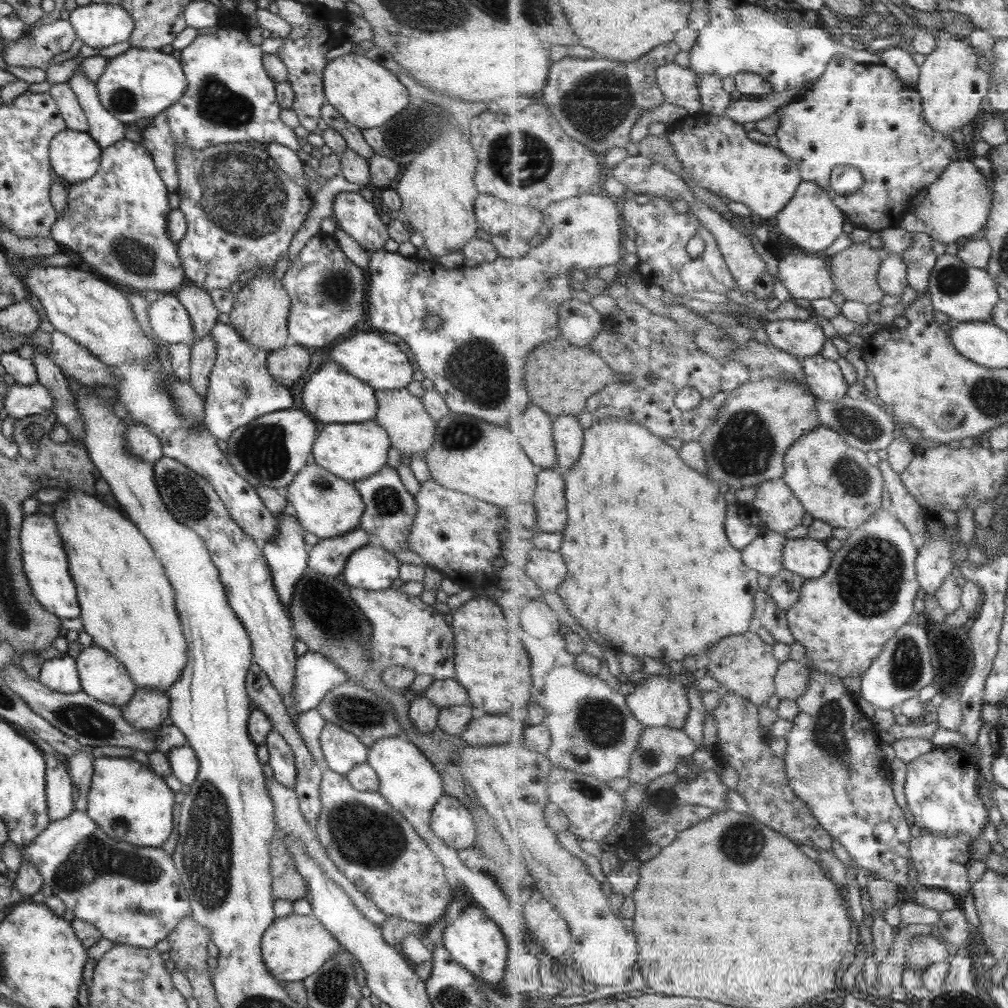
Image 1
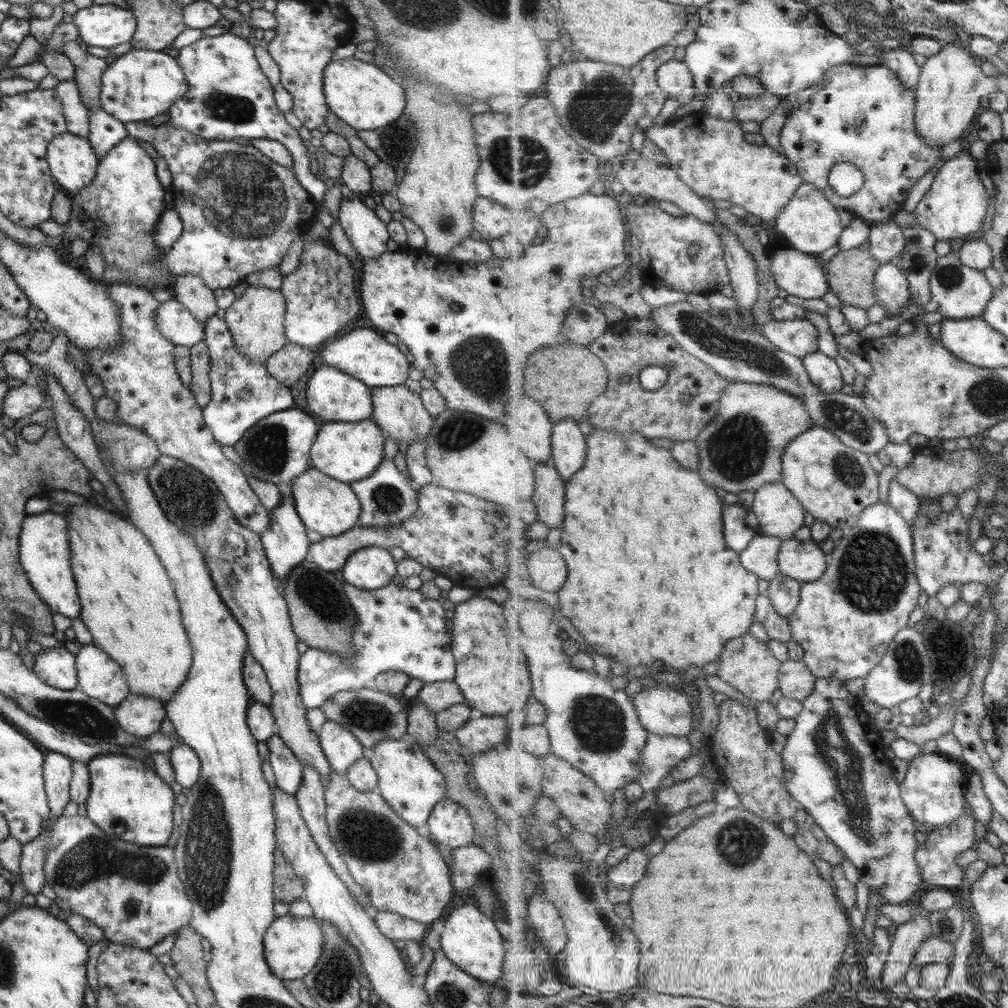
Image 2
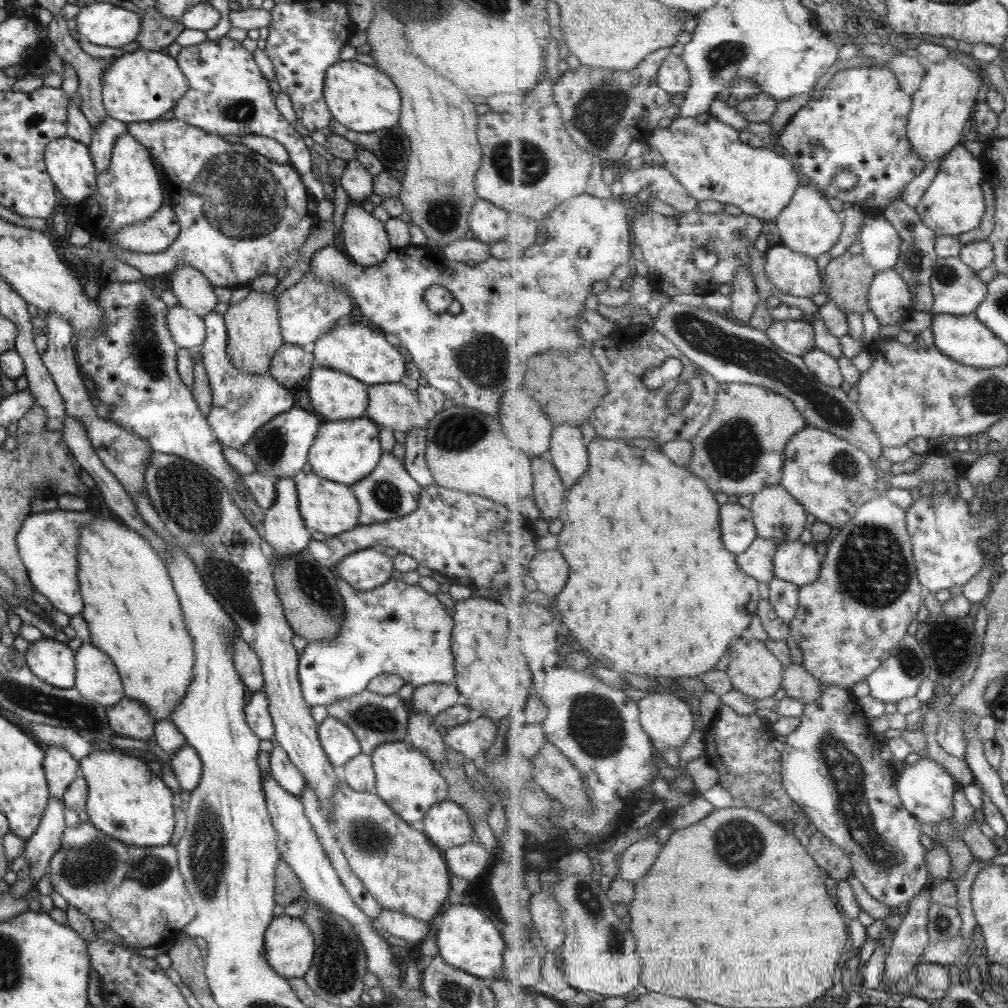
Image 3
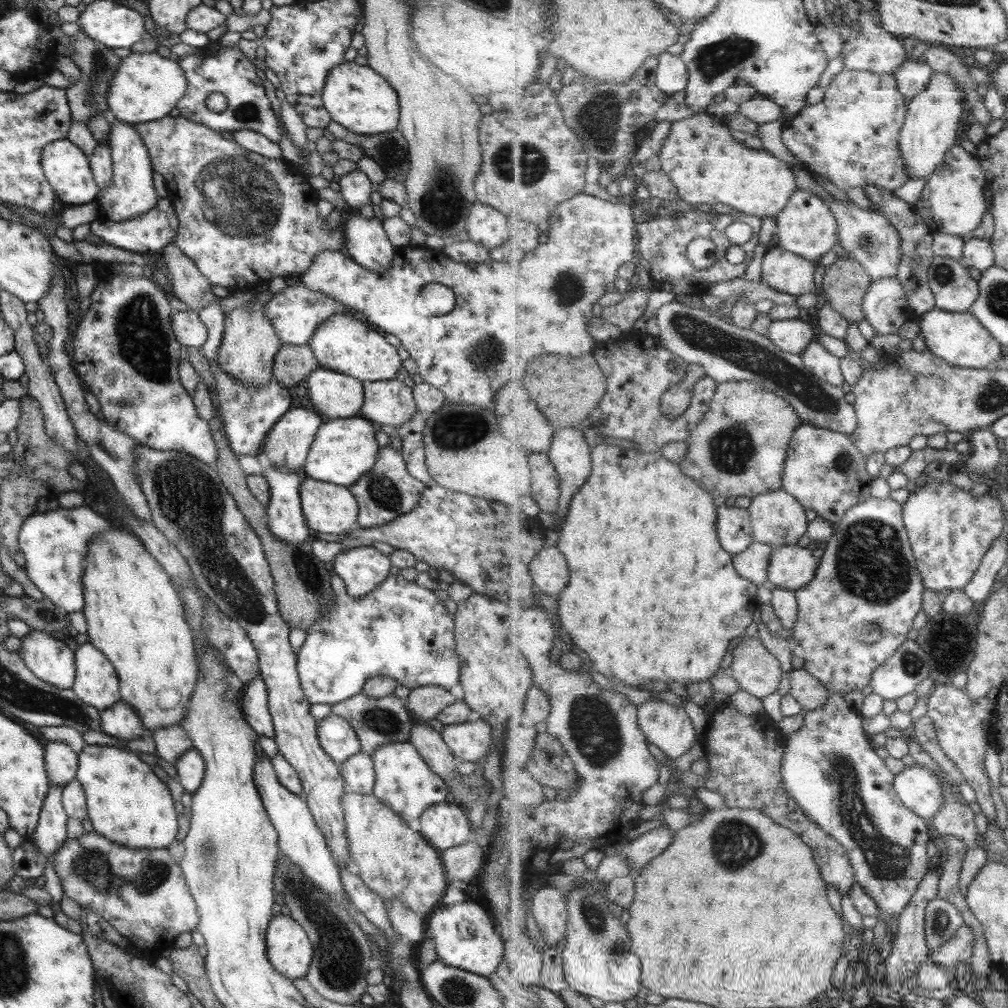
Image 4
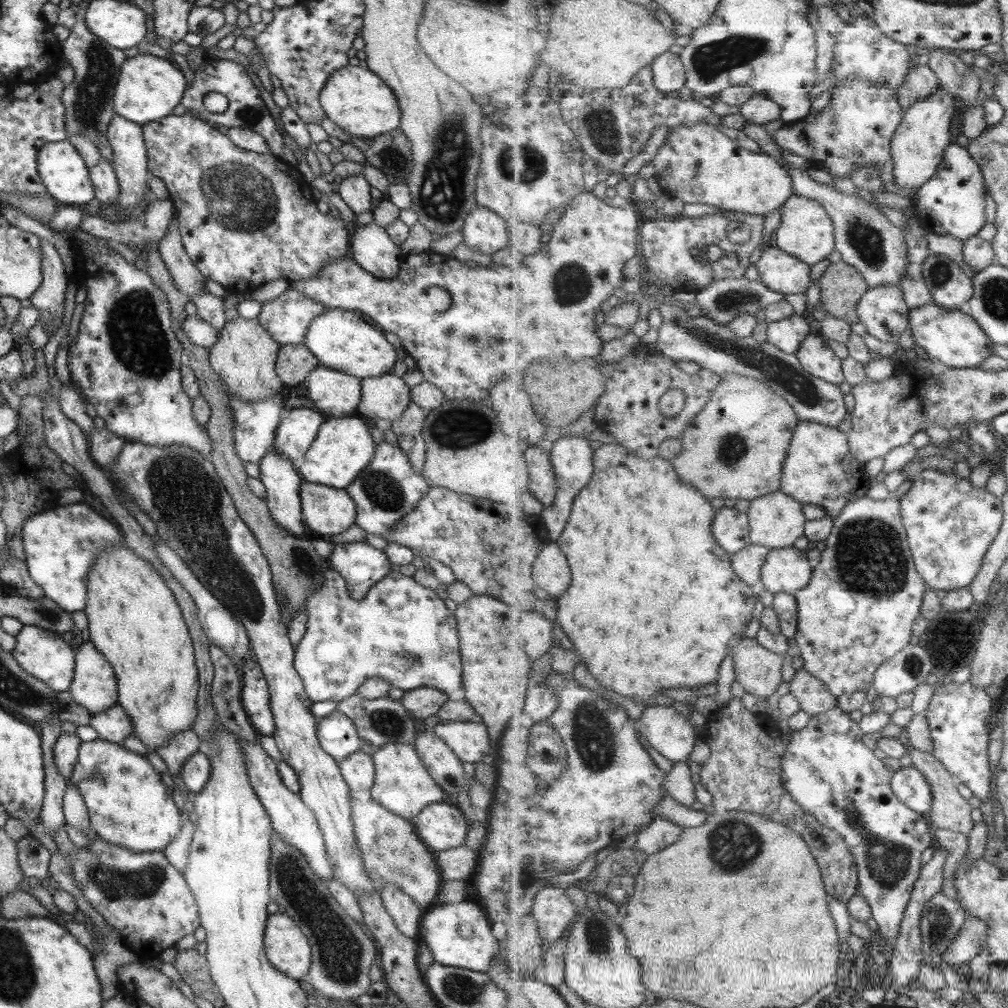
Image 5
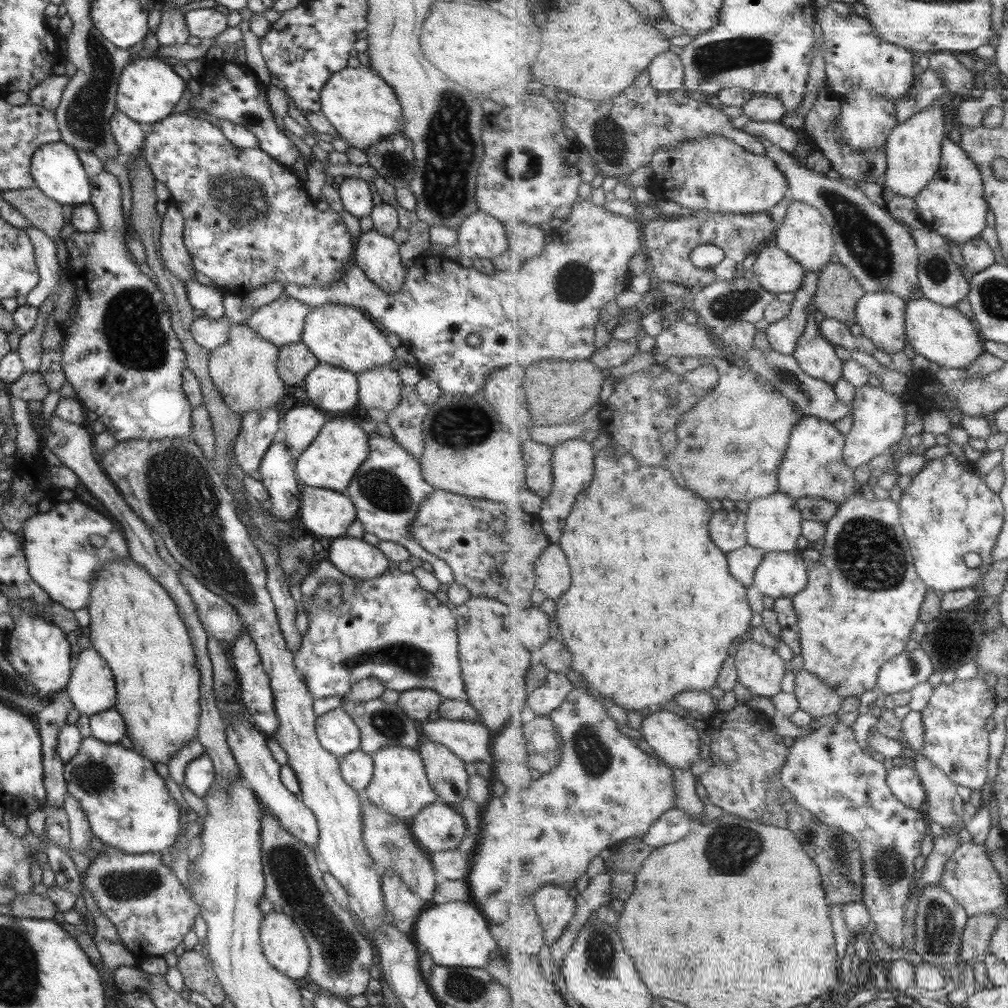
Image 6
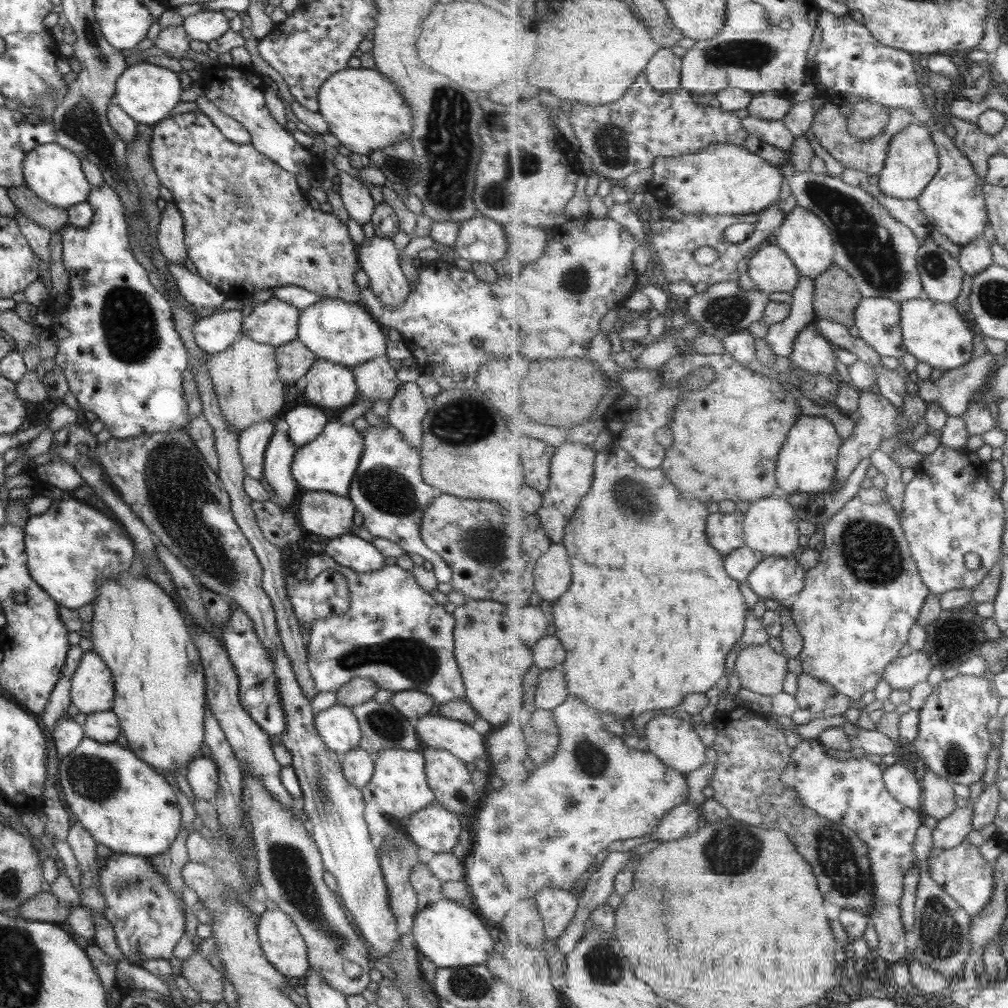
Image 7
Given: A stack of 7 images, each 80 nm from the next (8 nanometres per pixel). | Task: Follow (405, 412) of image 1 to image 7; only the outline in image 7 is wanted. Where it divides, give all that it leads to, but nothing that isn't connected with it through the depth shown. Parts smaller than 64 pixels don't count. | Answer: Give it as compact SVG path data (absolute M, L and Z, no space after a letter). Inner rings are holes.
M386 356L367 360L365 364L357 364L351 370L356 394L359 394L361 400L368 398L372 402L385 400L388 403L397 392L400 382L396 379L396 372L391 370Z

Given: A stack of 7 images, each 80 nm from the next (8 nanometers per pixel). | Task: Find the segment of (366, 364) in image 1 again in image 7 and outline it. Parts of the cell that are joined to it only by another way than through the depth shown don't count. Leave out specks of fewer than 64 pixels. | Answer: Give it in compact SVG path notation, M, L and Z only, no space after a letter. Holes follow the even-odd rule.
M319 297L317 302L301 309L297 315L297 338L316 359L355 368L367 360L385 356L385 331L374 318L357 303Z

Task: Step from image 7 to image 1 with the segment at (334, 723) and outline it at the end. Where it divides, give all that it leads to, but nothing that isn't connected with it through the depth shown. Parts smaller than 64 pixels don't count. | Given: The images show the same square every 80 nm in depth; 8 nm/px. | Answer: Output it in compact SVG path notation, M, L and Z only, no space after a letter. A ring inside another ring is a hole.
M326 722L323 725L319 744L324 768L337 774L346 775L355 765L366 762L368 747L336 724Z

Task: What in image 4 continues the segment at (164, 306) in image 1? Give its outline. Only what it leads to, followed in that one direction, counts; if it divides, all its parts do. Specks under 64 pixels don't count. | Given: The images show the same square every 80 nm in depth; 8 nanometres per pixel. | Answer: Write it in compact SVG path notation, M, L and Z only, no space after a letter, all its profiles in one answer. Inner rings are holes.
M175 311L170 315L170 324L176 342L183 348L200 349L204 344L206 330L197 312Z

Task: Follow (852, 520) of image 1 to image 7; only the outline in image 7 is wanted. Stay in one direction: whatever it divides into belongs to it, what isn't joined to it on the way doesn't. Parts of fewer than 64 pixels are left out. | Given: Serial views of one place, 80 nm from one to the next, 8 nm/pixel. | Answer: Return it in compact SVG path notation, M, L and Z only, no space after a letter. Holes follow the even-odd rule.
M801 415L793 425L788 439L780 452L777 481L784 495L797 493L831 493L837 490L837 464L843 438L837 434L831 420L821 416Z

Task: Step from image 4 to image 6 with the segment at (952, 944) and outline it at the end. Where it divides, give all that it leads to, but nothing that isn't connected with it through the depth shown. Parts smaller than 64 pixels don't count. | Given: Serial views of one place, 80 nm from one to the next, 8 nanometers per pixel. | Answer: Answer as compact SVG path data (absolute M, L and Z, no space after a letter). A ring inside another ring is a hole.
M997 913L975 915L968 919L963 940L961 940L961 951L959 951L960 966L965 960L989 956L992 953L992 936L1001 921L1002 918Z

